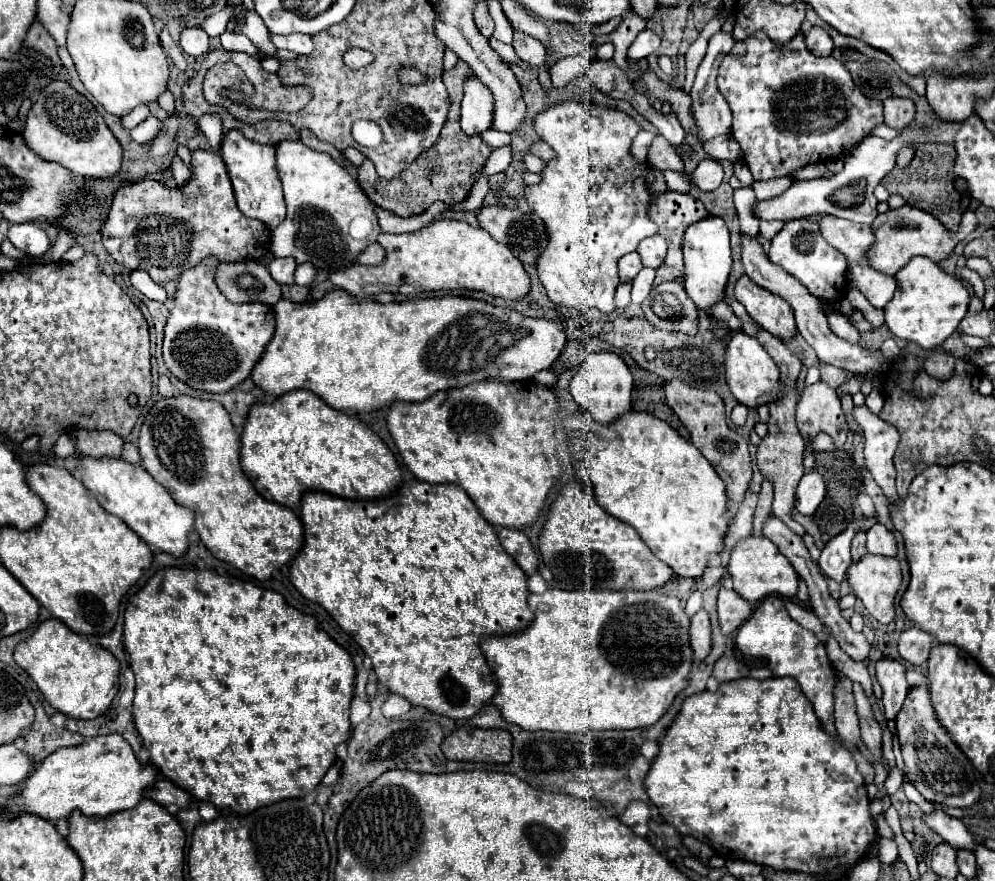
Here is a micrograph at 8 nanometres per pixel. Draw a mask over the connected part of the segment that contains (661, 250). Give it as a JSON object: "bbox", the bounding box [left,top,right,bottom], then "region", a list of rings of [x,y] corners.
{"bbox":[637,233,667,269],"region":[[[655,233],[655,235],[651,235],[639,243],[637,253],[641,255],[641,261],[645,267],[657,269],[667,255],[667,239],[663,235]]]}

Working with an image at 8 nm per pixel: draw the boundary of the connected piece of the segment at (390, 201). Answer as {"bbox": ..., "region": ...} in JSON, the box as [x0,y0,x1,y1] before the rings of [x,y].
{"bbox":[357,63,491,217],"region":[[[457,63],[457,67],[449,71],[449,81],[445,79],[447,85],[453,85],[453,75],[457,77],[457,115],[447,115],[441,135],[429,151],[419,155],[405,173],[401,173],[399,177],[391,181],[379,177],[375,171],[375,165],[369,159],[365,159],[363,165],[359,167],[359,177],[357,177],[359,187],[367,193],[367,197],[377,207],[387,209],[399,217],[411,217],[411,215],[423,213],[435,201],[443,201],[445,205],[451,205],[451,203],[461,203],[467,197],[467,191],[473,181],[473,173],[479,165],[487,161],[487,157],[491,155],[491,149],[485,143],[481,143],[481,139],[469,139],[469,135],[461,131],[461,125],[459,125],[459,103],[461,103],[461,91],[463,91],[461,87],[463,87],[463,79],[469,77],[471,71],[467,71],[467,65]]]}

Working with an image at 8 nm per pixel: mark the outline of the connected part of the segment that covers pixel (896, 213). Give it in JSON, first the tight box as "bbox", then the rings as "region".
{"bbox":[865,205,977,275],"region":[[[903,205],[899,209],[889,209],[887,213],[877,215],[871,225],[873,235],[875,235],[875,243],[865,253],[865,265],[873,267],[875,271],[881,271],[885,275],[895,275],[915,255],[923,255],[923,257],[929,257],[931,261],[939,263],[953,251],[953,247],[961,239],[965,239],[969,235],[969,231],[975,229],[975,225],[977,225],[977,221],[975,221],[973,213],[965,211],[961,225],[959,225],[959,233],[955,237],[951,237],[943,229],[943,223],[939,223],[935,217],[931,217],[929,213],[923,213],[917,207]]]}

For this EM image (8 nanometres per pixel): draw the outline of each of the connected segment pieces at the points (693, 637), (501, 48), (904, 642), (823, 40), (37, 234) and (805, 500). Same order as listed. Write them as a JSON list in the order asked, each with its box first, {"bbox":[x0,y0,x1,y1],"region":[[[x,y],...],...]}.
[{"bbox":[689,609,711,661],"region":[[[705,609],[697,611],[691,617],[689,641],[691,641],[693,657],[697,661],[701,661],[703,657],[707,657],[707,651],[711,651],[711,625],[709,625],[709,615],[707,615]]]},{"bbox":[489,37,530,70],"region":[[[493,37],[489,39],[489,43],[491,43],[493,49],[495,49],[499,53],[499,55],[503,57],[503,59],[509,61],[509,63],[511,63],[512,65],[518,65],[524,70],[529,69],[530,64],[517,57],[517,54],[515,53],[512,45],[501,43],[496,39],[493,39]]]},{"bbox":[897,627,935,665],"region":[[[911,627],[901,633],[897,649],[905,661],[909,661],[913,665],[921,665],[923,661],[927,661],[929,649],[933,647],[933,643],[935,643],[935,639],[929,633],[923,633],[921,629]]]},{"bbox":[807,27,833,57],"region":[[[813,27],[813,29],[807,33],[807,47],[811,49],[811,53],[821,55],[821,57],[827,57],[827,55],[831,55],[831,51],[833,51],[833,41],[831,41],[829,33],[825,33],[825,31],[819,29],[819,27]]]},{"bbox":[9,223,49,257],"region":[[[17,223],[11,225],[9,227],[9,241],[19,249],[23,243],[21,251],[25,251],[31,257],[41,257],[49,249],[47,233],[43,229],[39,229],[37,225],[27,225],[27,227],[17,227]]]},{"bbox":[795,471,825,515],"region":[[[817,471],[803,475],[795,495],[795,509],[801,515],[813,515],[825,497],[825,483]]]}]

